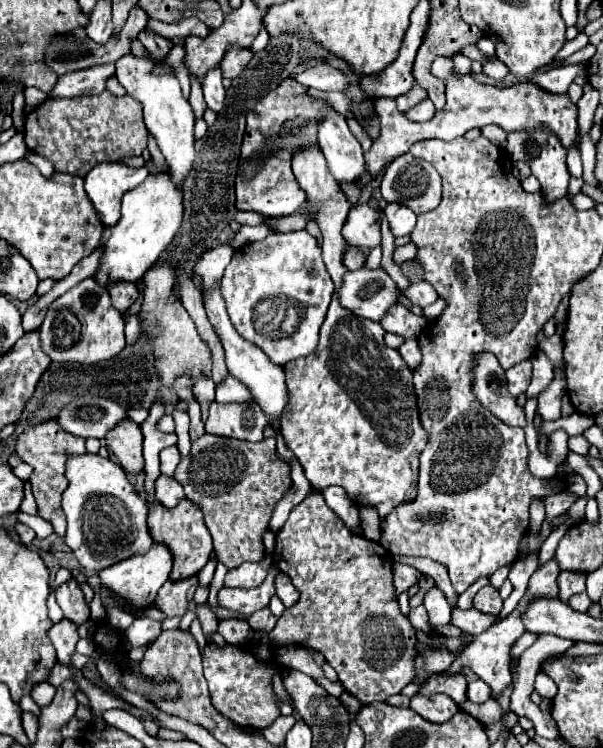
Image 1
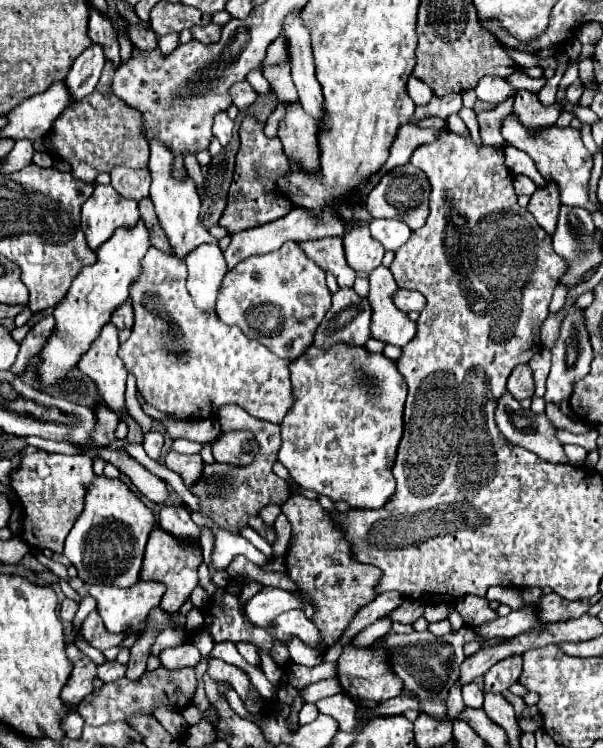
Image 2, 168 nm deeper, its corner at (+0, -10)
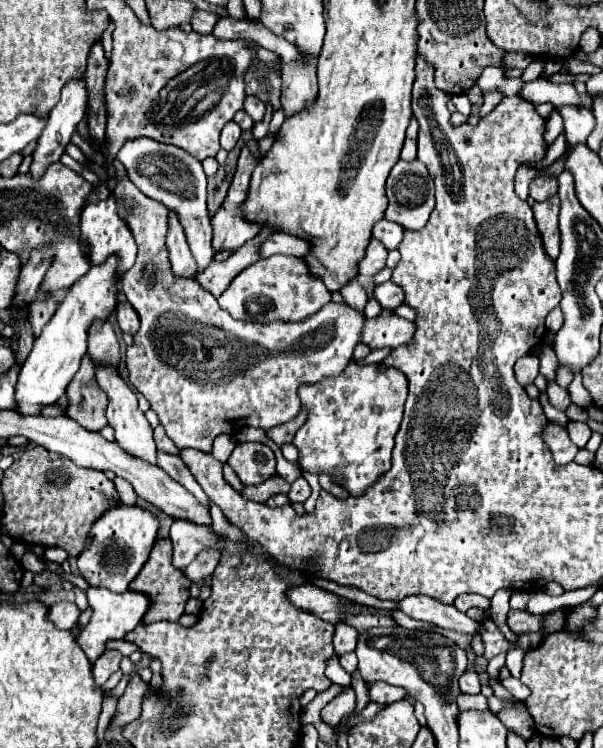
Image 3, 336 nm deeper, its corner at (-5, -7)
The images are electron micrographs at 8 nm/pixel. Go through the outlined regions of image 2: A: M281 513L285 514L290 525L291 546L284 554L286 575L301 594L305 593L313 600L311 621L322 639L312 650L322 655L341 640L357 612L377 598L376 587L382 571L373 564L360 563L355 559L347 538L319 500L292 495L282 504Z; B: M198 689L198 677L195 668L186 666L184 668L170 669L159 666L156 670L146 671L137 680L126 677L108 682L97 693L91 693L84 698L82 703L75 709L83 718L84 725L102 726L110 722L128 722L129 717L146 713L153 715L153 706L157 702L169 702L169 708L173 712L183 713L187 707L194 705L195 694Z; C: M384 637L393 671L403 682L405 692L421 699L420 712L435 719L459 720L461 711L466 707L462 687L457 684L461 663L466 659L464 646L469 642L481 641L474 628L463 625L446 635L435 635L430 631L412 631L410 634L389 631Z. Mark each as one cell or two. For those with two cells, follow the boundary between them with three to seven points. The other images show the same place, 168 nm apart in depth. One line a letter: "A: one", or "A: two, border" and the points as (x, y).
A: one
B: one
C: two, border (456, 684), (447, 692), (445, 700), (446, 714), (450, 718)

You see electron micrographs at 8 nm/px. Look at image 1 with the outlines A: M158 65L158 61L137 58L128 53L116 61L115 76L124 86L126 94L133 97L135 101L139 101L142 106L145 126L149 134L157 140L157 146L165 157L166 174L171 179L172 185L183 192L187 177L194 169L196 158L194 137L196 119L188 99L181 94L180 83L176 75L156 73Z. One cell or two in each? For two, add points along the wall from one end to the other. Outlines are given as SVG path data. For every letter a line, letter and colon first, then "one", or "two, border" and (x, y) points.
A: one

